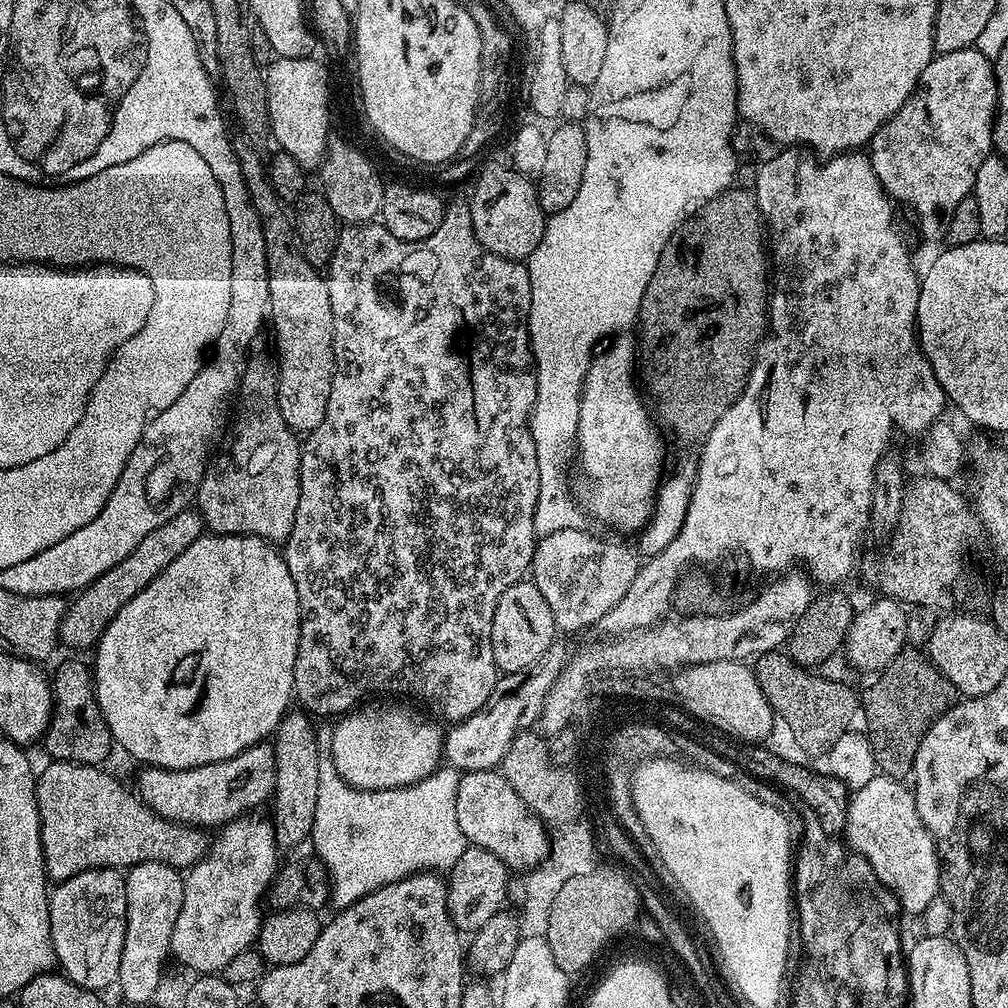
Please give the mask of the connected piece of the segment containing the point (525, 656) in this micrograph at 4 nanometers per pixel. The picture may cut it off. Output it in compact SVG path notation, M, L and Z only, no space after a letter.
M531 582L510 586L502 598L498 598L492 623L492 649L494 662L501 673L522 672L532 667L546 654L546 650L557 639L558 629L546 598Z

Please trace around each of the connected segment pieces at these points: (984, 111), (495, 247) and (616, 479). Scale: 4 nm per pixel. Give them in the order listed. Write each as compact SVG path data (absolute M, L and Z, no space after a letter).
M975 46L963 48L962 50L954 50L953 52L942 52L933 55L932 61L926 66L926 70L922 70L922 78L916 84L916 88L912 92L912 96L905 102L899 110L892 115L887 122L872 135L872 143L870 145L870 159L874 166L874 174L878 178L880 185L884 187L885 192L897 205L909 204L916 211L916 224L920 227L920 232L928 240L944 240L946 234L946 226L950 222L952 212L958 206L958 202L962 202L962 198L972 195L972 187L976 181L978 174L978 166L982 166L982 162L986 162L986 158L993 155L994 145L992 142L992 126L996 119L996 70L993 61L989 57L984 56L976 49Z
M492 162L490 170L484 172L483 180L480 180L470 222L474 226L474 234L478 238L478 242L486 250L490 250L507 260L524 262L527 261L530 254L534 254L538 242L542 242L546 214L540 205L540 199L536 193L536 185L529 177L516 171L507 163L504 165L499 164L499 162Z
M606 348L599 354L593 355L592 365L588 367L584 389L580 395L576 447L578 464L580 460L580 472L584 475L582 504L591 519L593 516L594 519L601 520L608 528L617 528L620 532L636 534L654 515L654 501L657 499L658 489L662 484L660 475L664 472L664 440L660 437L661 429L645 397L644 400L640 397L638 376L637 373L636 376L632 373L633 353L631 356L620 348Z

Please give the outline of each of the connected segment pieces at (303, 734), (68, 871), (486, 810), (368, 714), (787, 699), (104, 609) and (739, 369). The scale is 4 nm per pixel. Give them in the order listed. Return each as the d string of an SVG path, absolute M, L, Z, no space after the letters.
M304 710L289 711L276 727L274 755L276 757L276 782L274 785L274 827L276 842L281 849L296 848L307 841L314 826L314 806L318 806L318 762L321 753L316 752L316 732L312 729L309 713Z
M58 760L49 763L49 768L42 771L36 778L36 797L38 798L38 814L40 815L40 837L42 838L42 854L44 855L44 871L48 873L48 879L52 882L69 880L74 878L80 872L85 872L91 868L115 868L117 870L127 870L136 864L145 864L146 862L158 862L167 864L169 868L177 870L187 870L199 860L208 855L210 847L210 836L205 829L193 828L187 824L175 824L172 820L163 820L157 812L152 811L135 791L123 788L112 776L107 776L103 767L94 764L71 764L65 760Z
M499 771L463 773L458 782L456 809L465 841L490 851L507 869L532 870L549 858L549 840L543 822L514 794L514 786Z
M376 704L373 708L357 707L349 710L335 721L336 729L332 732L330 755L336 773L350 786L361 788L363 792L377 792L391 788L404 788L425 780L442 764L445 733L435 724L435 719L427 720L423 711L415 712L412 708L403 708L400 704Z
M779 649L759 653L752 669L756 675L756 681L759 682L759 688L770 696L768 704L774 706L785 719L788 719L791 741L798 750L800 748L810 756L821 757L849 729L848 719L851 718L852 710L856 706L856 692L846 683L814 674L818 672L799 665L789 653Z
M196 510L174 514L170 522L158 526L158 530L150 530L150 534L146 534L146 538L142 538L142 542L138 542L138 546L134 546L134 550L130 550L130 554L126 554L122 562L118 562L118 566L106 570L106 574L75 593L73 600L76 601L73 604L71 601L64 610L64 620L60 624L60 640L72 648L95 649L106 626L110 626L118 610L122 610L122 606L126 606L130 598L146 590L146 586L150 586L150 582L154 582L154 578L158 578L158 574L162 574L162 570L166 570L166 566L170 566L170 562L174 562L174 558L178 558L182 550L186 550L186 546L193 544L197 538L205 535L205 532L204 520Z
M733 186L699 205L697 212L700 212L697 216L689 215L668 239L658 258L658 266L654 266L654 274L650 274L650 282L646 282L646 294L642 294L638 317L638 360L644 363L643 387L652 391L650 404L655 419L684 444L691 440L703 441L722 414L734 406L740 384L744 384L746 357L751 354L752 344L760 336L762 295L770 288L766 232L755 195Z

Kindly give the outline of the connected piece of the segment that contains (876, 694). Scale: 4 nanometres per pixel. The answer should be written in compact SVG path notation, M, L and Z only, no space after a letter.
M916 646L903 647L874 679L866 698L866 720L876 733L872 733L870 738L876 767L883 775L902 780L911 773L913 758L925 730L957 703L958 693Z

